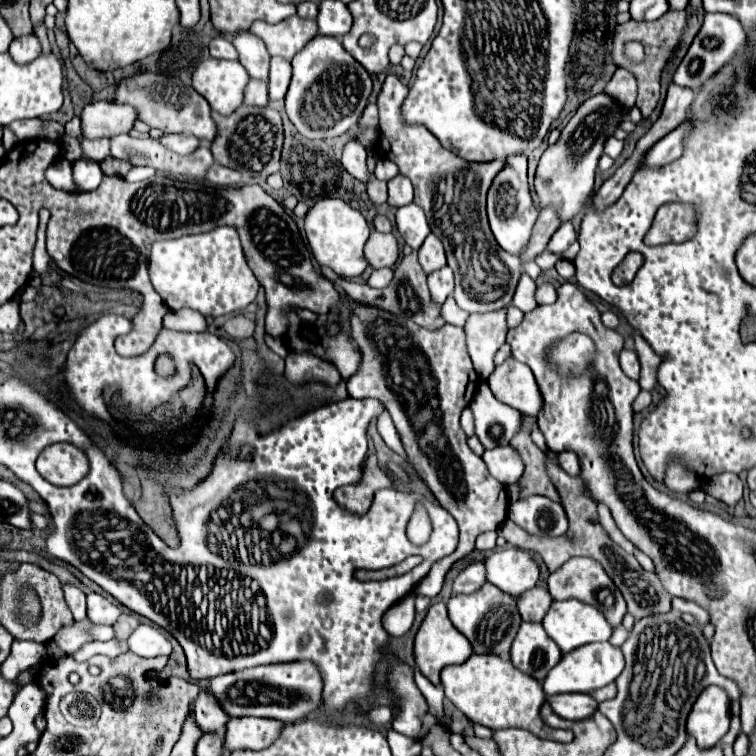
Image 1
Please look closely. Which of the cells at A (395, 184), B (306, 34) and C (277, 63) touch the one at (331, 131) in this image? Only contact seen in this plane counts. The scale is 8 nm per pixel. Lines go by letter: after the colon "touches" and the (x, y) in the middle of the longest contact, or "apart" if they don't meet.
A: apart
B: touches (304, 47)
C: touches (291, 78)

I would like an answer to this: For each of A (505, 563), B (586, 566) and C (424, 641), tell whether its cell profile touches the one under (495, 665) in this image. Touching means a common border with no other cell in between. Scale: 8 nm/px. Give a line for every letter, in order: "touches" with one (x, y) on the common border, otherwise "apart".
A: apart
B: apart
C: touches (452, 664)

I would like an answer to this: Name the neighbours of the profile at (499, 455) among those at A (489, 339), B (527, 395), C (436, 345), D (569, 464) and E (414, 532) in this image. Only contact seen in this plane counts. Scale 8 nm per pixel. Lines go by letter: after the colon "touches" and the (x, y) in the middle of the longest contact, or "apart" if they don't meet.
A: apart
B: apart
C: touches (491, 474)
D: apart
E: apart

